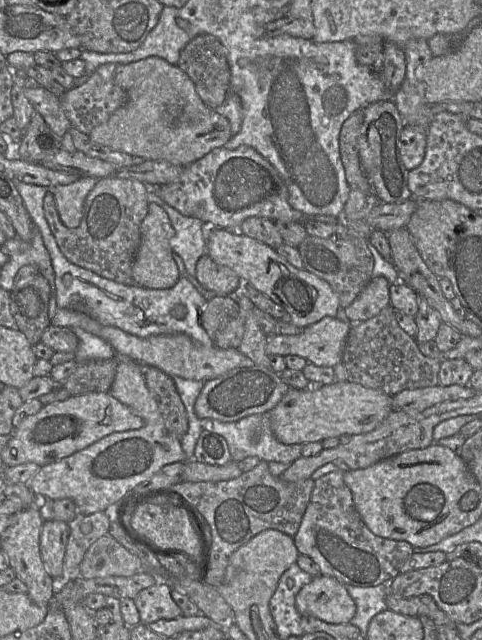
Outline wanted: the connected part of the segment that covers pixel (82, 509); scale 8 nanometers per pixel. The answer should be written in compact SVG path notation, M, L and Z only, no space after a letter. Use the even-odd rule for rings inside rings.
M116 354L116 360L118 361L116 374L109 393L121 403L128 406L135 414L143 418L145 421L144 426L140 429L111 433L68 457L42 466L28 483L29 488L37 497L71 499L78 513L82 515L105 511L112 504L120 506L135 493L133 490L138 485L157 473L163 466L175 462L185 463L187 461L180 440L170 435L166 430L161 412L146 386L141 365L124 355Z

